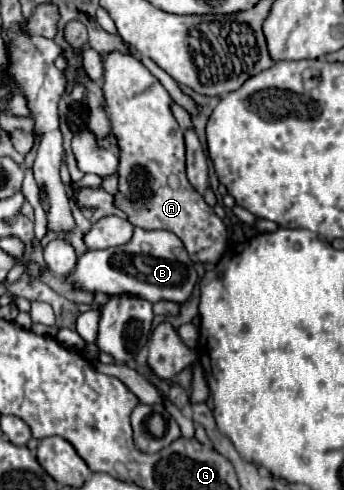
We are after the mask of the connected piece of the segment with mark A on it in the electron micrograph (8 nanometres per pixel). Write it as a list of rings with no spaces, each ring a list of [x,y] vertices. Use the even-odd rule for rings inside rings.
[[[113,51],[105,57],[103,67],[107,115],[119,147],[119,189],[113,197],[115,207],[123,211],[123,195],[127,191],[131,205],[125,215],[131,225],[173,231],[183,241],[193,261],[217,263],[227,247],[229,231],[227,225],[215,215],[213,207],[203,201],[203,195],[199,195],[185,177],[183,131],[169,111],[169,93],[149,73],[149,69],[131,55]],[[171,175],[179,179],[181,187],[169,187]]]

